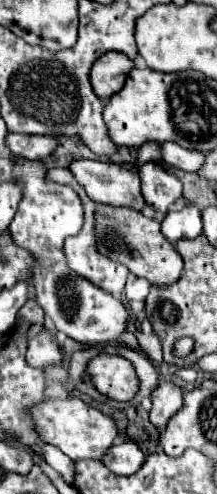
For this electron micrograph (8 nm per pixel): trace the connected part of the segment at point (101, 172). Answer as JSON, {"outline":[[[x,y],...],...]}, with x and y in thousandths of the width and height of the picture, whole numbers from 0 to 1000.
{"outline":[[[359,322],[323,334],[406,399],[461,415],[599,419],[654,427],[673,407],[645,391],[645,358],[608,338],[479,326]]]}

